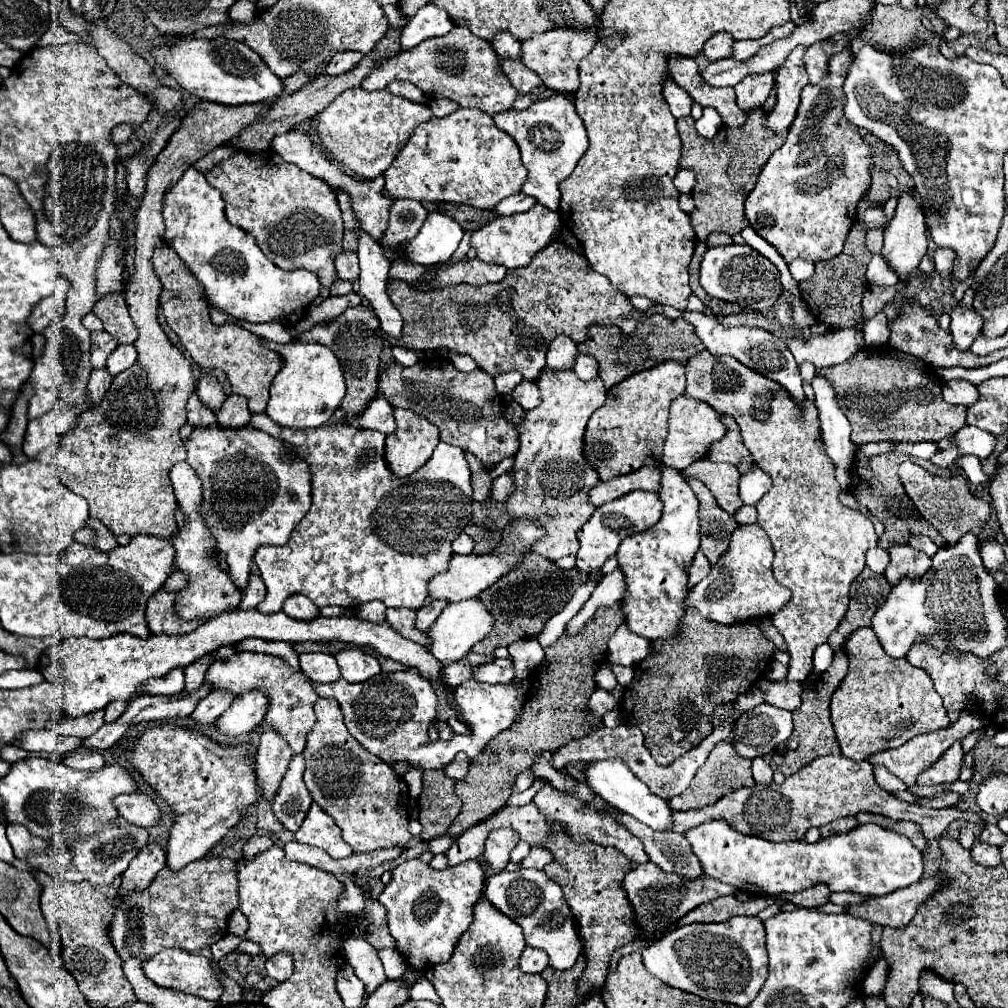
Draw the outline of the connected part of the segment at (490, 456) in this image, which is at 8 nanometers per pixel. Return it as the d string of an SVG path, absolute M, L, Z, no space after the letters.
M449 359L419 361L411 369L399 365L399 373L395 369L397 363L391 363L379 379L379 389L393 407L423 415L439 429L441 441L471 451L485 467L493 467L501 459L515 455L519 449L519 443L515 445L515 429L501 417L501 395L495 391L491 375L481 369L461 373Z

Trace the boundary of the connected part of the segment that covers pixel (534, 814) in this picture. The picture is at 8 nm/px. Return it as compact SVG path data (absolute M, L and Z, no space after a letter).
M529 803L523 807L505 807L501 809L501 817L491 817L467 829L447 851L449 865L457 865L467 859L479 857L483 853L487 835L493 829L501 829L501 827L515 829L519 837L529 845L545 843L555 855L555 859L545 866L544 872L549 875L549 879L561 885L565 893L565 901L569 903L571 913L579 923L579 935L583 937L583 953L587 963L581 981L577 981L577 993L581 995L581 1001L593 997L593 993L605 985L611 955L619 947L635 941L641 933L641 929L637 929L637 921L633 921L633 905L629 905L629 899L625 897L625 889L621 889L621 881L625 873L631 871L633 861L629 861L619 849L613 847L601 847L595 843L573 843L563 833L561 827L549 831L549 823L545 821L545 817L539 813L539 809L533 803Z

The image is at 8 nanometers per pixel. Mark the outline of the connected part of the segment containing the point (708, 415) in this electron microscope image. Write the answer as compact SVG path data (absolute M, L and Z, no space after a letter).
M679 395L673 399L669 409L669 435L665 439L663 463L677 471L683 471L693 461L705 459L711 445L719 441L723 435L725 435L725 423L719 419L719 413L709 403Z

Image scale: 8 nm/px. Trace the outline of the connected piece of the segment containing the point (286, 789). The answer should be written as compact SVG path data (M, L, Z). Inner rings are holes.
M293 755L289 769L281 781L279 793L273 799L273 813L289 831L297 831L301 827L305 813L313 803L303 783L303 771L305 771L305 757Z

